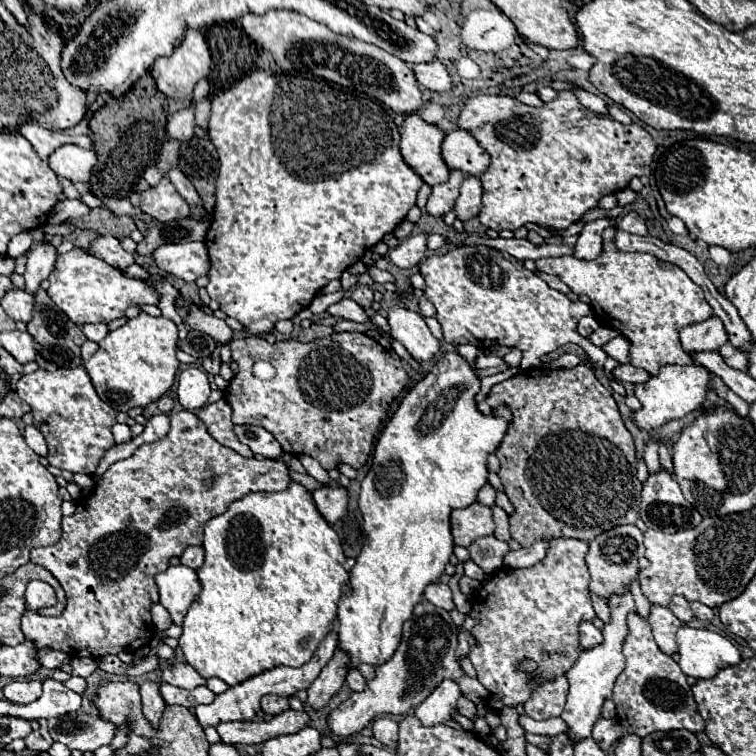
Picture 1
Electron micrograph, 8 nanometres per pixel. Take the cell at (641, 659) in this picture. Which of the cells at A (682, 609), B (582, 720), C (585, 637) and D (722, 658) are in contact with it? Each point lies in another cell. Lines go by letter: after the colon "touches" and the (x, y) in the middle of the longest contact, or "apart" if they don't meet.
A: apart
B: touches (622, 653)
C: apart
D: touches (682, 670)

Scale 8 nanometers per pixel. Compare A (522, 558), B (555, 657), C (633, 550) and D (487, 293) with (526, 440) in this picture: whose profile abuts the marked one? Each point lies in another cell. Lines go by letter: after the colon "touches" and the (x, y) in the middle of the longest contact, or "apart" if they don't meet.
A: touches (535, 542)
B: touches (570, 537)
C: touches (609, 529)
D: touches (531, 367)

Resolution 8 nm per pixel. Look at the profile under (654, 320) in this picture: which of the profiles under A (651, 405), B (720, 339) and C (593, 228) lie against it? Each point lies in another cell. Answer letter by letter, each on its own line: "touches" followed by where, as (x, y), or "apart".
A: touches (670, 364)
B: touches (690, 324)
C: touches (602, 246)

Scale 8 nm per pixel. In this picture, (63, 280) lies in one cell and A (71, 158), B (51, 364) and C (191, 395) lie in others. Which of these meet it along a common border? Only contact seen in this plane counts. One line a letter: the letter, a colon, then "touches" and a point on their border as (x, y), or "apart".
A: apart
B: touches (61, 309)
C: apart

